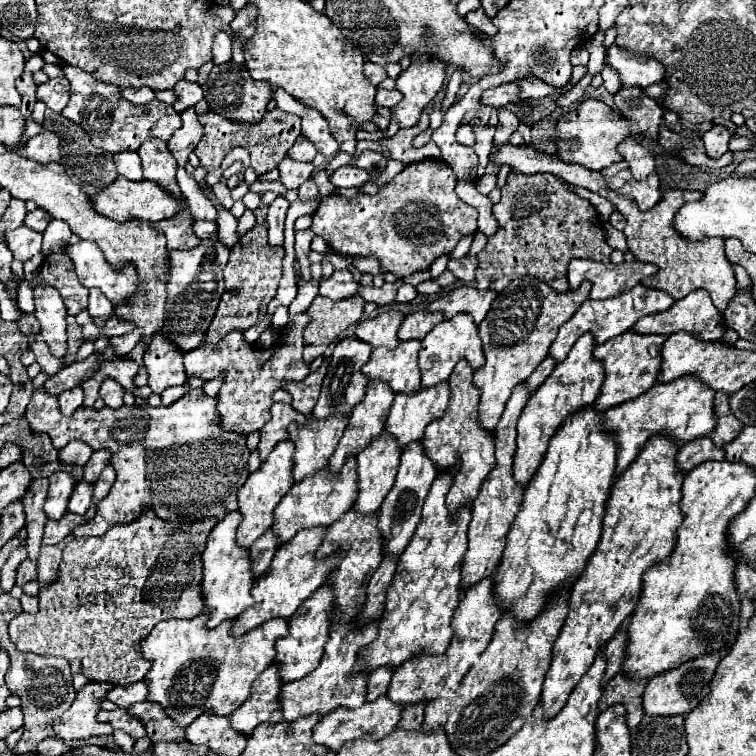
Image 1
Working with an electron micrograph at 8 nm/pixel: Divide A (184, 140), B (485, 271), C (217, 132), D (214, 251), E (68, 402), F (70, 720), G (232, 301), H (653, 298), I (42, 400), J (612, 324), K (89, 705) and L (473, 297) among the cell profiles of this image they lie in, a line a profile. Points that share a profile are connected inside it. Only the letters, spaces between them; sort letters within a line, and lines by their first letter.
A
B
C
D
E
F K
G
H J
I
L

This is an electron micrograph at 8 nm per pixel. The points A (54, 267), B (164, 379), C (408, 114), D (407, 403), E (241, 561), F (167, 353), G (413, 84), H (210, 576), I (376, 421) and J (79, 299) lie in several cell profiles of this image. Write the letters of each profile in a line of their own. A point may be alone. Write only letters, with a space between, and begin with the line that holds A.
A J
B F
C G
D
E H
I

